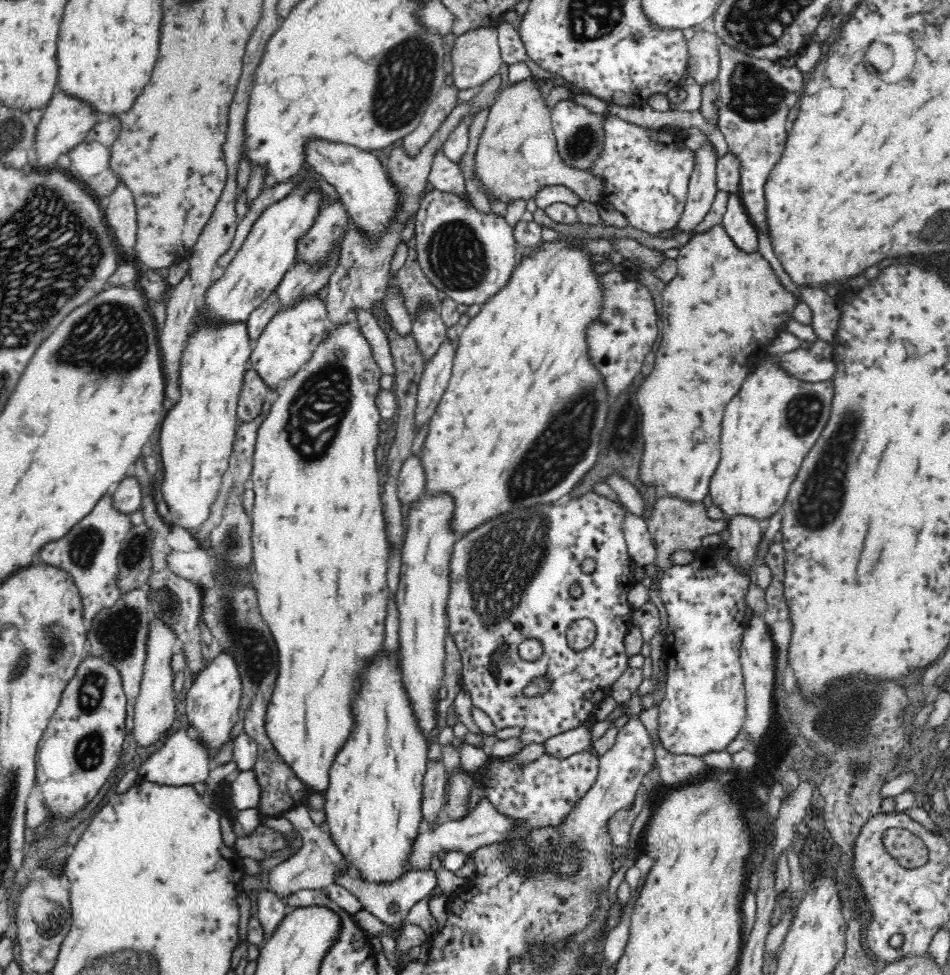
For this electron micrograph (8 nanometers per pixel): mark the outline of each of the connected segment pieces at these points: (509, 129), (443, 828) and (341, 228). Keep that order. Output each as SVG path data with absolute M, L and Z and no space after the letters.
M530 76L511 86L503 86L496 102L487 112L486 126L476 150L476 175L488 189L489 200L502 200L505 204L513 198L534 198L547 185L562 184L573 190L582 200L597 203L603 198L606 179L588 170L570 168L559 157L557 142L551 125L551 111L546 104L546 96L540 90L536 77Z
M482 800L480 804L476 804L475 811L470 816L452 820L443 819L434 828L422 829L412 842L412 848L410 848L405 862L405 872L431 870L432 858L438 856L438 852L444 852L444 850L461 852L466 856L473 855L481 847L491 846L495 843L499 844L501 840L508 836L511 828L512 823L509 823L504 815L496 812L487 800Z
M328 197L311 232L299 243L296 262L306 260L317 263L326 260L332 243L343 241L348 216L341 201Z

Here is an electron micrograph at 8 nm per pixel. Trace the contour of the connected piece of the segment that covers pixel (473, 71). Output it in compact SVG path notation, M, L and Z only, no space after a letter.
M480 27L458 35L452 56L453 84L460 90L479 88L502 66L502 51L497 27Z

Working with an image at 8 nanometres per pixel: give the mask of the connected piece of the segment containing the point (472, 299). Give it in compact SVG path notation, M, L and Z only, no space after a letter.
M458 193L424 194L414 222L414 240L421 269L430 283L457 304L481 305L510 280L516 266L513 226L493 211L480 211Z

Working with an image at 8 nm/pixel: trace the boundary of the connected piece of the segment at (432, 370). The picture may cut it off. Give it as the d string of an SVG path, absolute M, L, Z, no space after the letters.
M445 338L436 354L427 360L418 384L418 408L416 408L416 428L434 416L448 383L457 354L457 341Z

